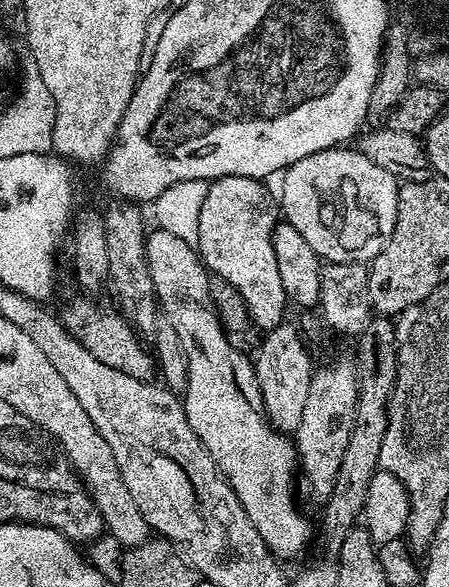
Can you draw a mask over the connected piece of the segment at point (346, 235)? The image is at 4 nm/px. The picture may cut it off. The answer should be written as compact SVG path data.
M340 145L318 151L309 157L301 157L301 161L297 161L282 172L283 207L281 203L281 215L286 222L293 225L293 229L297 229L297 233L301 233L301 237L305 237L305 241L309 241L309 245L313 245L313 249L319 254L320 260L328 263L361 263L367 265L377 257L377 253L381 253L381 249L385 249L385 241L389 241L389 237L393 233L393 225L397 221L397 197L399 196L400 184L394 175L385 173L385 169L381 169L381 165L373 165L373 161L369 161L369 157L363 155L358 149L350 151L349 148L350 146Z

